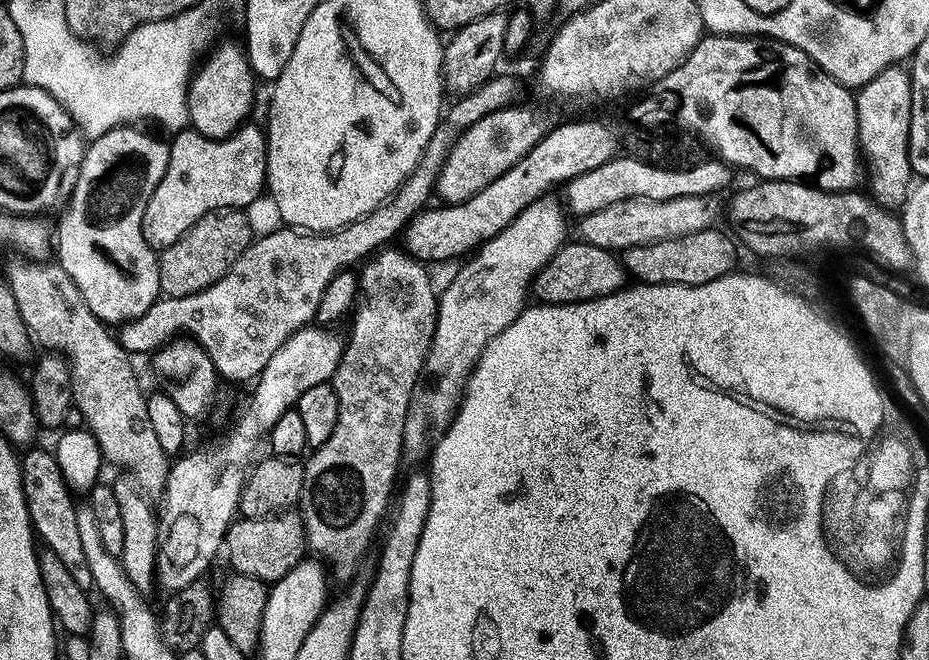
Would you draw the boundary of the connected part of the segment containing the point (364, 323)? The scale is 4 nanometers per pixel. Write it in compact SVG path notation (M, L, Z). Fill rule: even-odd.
M388 246L377 251L359 269L360 297L350 316L352 329L348 336L346 332L344 352L330 381L338 394L338 422L334 422L334 432L330 438L314 449L312 457L304 460L304 481L298 513L304 523L305 542L312 552L317 552L313 552L317 557L327 561L330 568L332 563L340 580L348 580L355 574L376 531L377 536L381 531L380 519L383 516L385 519L389 511L394 487L398 482L396 470L402 465L402 430L406 426L406 410L421 379L420 372L422 376L425 371L428 350L432 347L436 329L438 292L432 289L432 280L424 268L427 267L416 257L399 247Z

